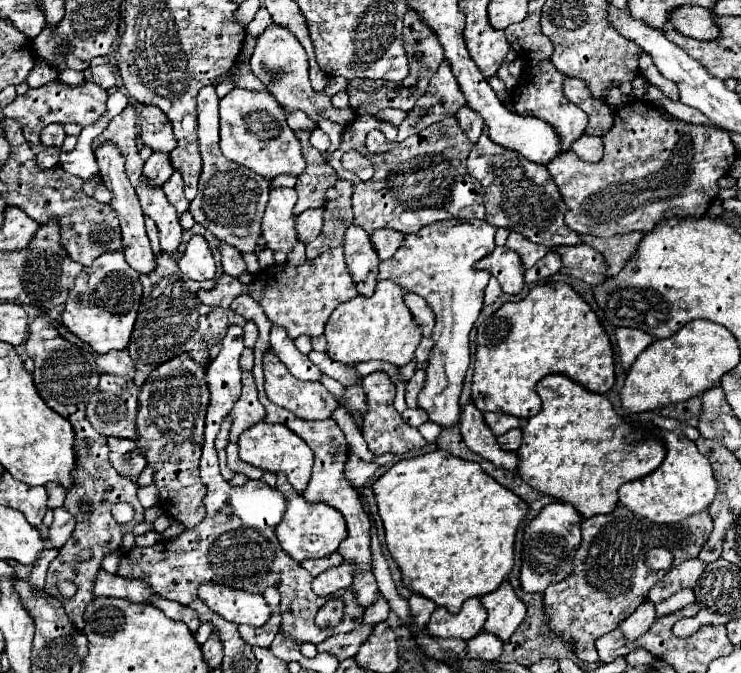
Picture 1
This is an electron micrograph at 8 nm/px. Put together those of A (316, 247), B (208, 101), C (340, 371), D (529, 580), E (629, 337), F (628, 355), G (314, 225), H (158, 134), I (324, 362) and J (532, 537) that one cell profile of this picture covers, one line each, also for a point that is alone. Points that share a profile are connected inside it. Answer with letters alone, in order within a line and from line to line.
A
B
C I
D J
E F
G
H

